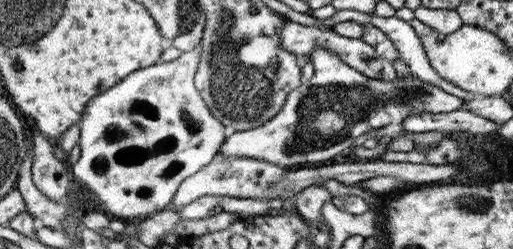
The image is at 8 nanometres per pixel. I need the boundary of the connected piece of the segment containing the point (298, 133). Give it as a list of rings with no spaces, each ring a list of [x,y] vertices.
[[[315,47],[309,53],[313,76],[309,79],[307,101],[286,97],[275,116],[253,129],[235,130],[224,138],[219,147],[221,158],[249,157],[285,169],[307,166],[317,161],[327,163],[337,154],[351,150],[360,136],[371,129],[391,123],[402,123],[411,113],[449,113],[459,109],[462,100],[431,82],[414,76],[399,77],[392,81],[364,77],[349,65],[342,63],[335,53]]]

